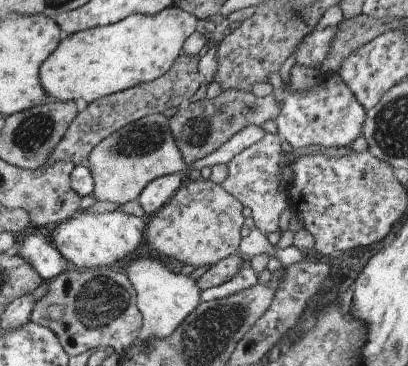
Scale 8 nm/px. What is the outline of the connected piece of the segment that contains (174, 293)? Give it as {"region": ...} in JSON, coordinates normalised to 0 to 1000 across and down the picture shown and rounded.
{"region":[[[338,697],[287,730],[304,754],[314,754],[333,798],[333,836],[350,869],[348,902],[338,913],[343,932],[412,923],[449,883],[451,869],[493,828],[493,792],[480,776],[480,762],[466,749],[426,746],[397,710],[382,708],[387,705]]]}

